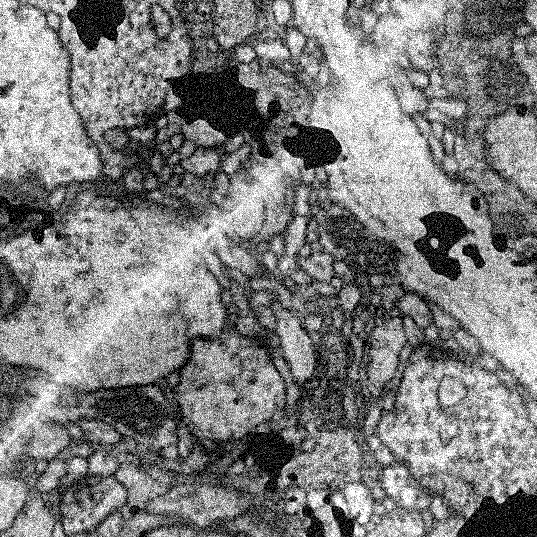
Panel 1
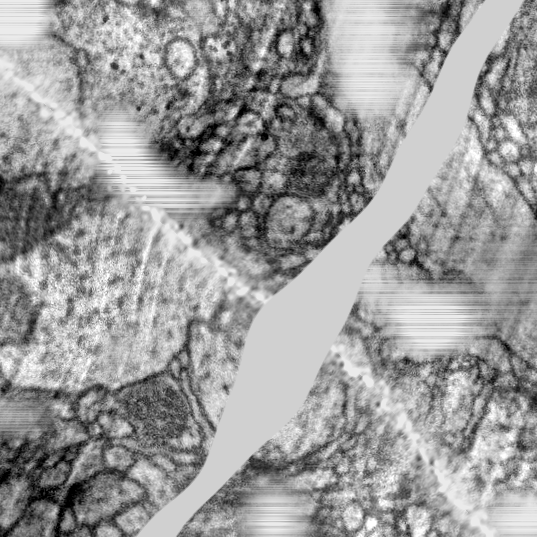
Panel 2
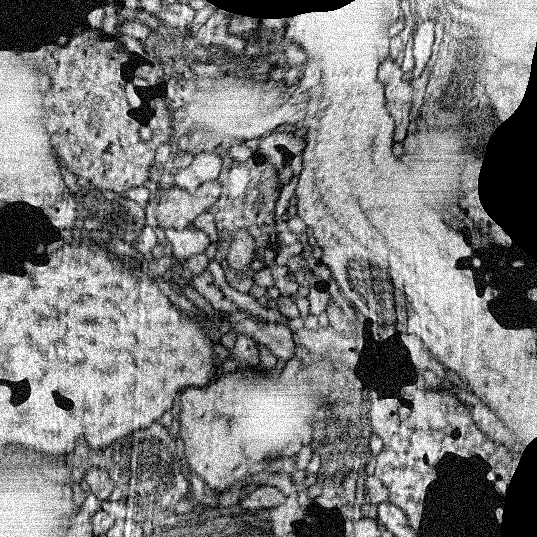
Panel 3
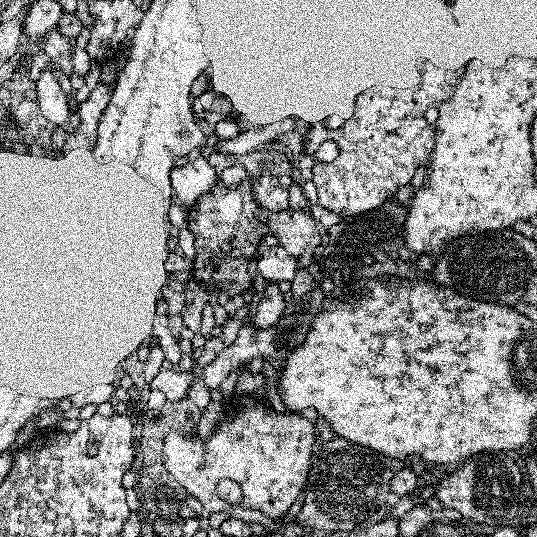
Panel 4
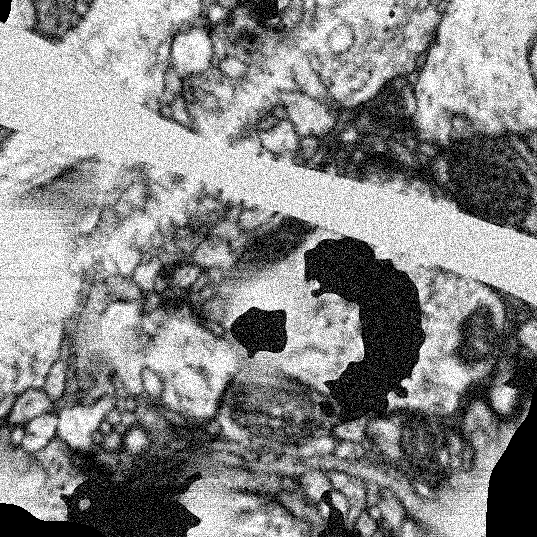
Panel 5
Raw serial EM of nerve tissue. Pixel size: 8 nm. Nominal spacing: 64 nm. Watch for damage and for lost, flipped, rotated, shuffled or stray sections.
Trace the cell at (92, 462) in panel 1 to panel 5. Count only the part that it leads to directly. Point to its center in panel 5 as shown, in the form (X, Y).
(349, 449)

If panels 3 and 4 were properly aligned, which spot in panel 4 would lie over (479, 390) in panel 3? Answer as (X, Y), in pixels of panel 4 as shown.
(13, 430)

